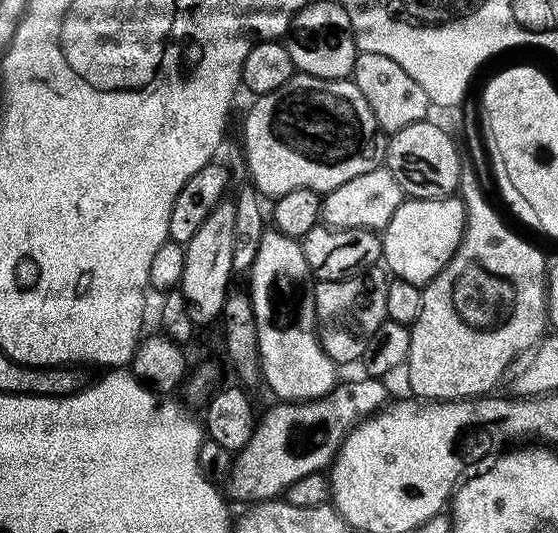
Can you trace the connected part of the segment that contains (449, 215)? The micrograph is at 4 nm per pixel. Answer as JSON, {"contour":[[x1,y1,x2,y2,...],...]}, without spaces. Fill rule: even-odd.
{"contour":[[459,197,406,200,398,208,398,212,394,212,390,224,382,231,383,265,395,277,423,287,434,276,438,276,442,268,446,268,463,235,464,204]]}

